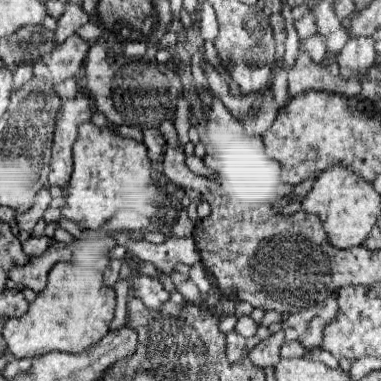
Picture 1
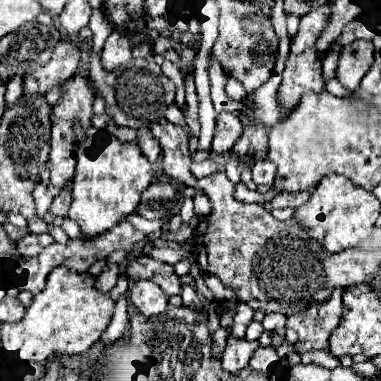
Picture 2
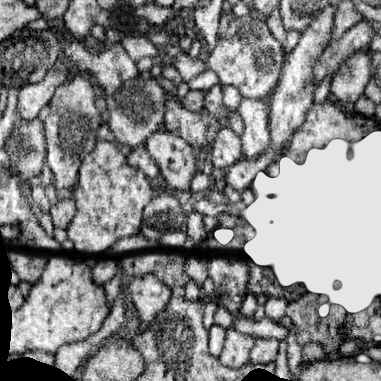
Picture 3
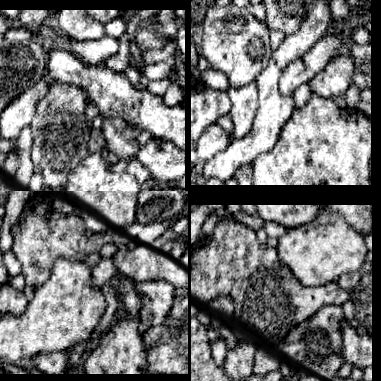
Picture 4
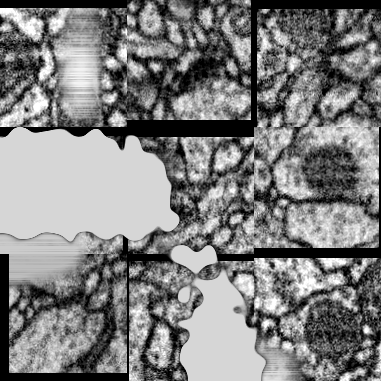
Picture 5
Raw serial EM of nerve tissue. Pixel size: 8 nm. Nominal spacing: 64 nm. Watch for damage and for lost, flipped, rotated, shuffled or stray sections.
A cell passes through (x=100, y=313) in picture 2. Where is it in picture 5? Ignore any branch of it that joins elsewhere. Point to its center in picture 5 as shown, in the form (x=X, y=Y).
(x=61, y=336)

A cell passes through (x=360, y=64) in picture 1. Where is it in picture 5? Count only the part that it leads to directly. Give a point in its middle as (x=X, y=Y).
(x=341, y=94)

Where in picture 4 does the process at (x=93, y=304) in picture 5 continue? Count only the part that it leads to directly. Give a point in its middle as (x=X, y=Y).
(x=100, y=276)

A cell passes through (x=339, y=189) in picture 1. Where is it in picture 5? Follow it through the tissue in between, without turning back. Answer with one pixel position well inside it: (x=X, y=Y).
(x=332, y=228)

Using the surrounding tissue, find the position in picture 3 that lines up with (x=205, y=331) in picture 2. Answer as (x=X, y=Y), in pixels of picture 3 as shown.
(x=206, y=318)

